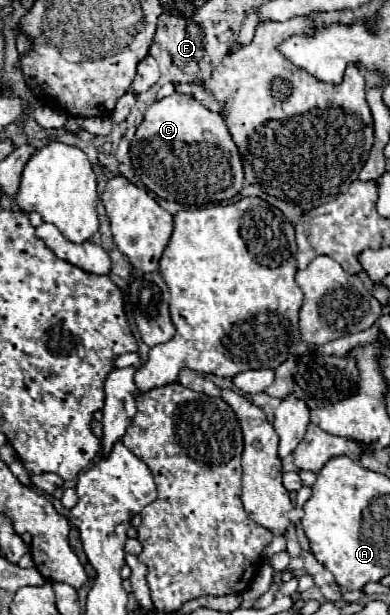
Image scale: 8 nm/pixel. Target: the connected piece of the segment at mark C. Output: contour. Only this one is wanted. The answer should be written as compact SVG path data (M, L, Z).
M173 93L147 109L129 155L135 177L151 193L185 207L221 203L243 189L243 165L223 117L183 93Z

